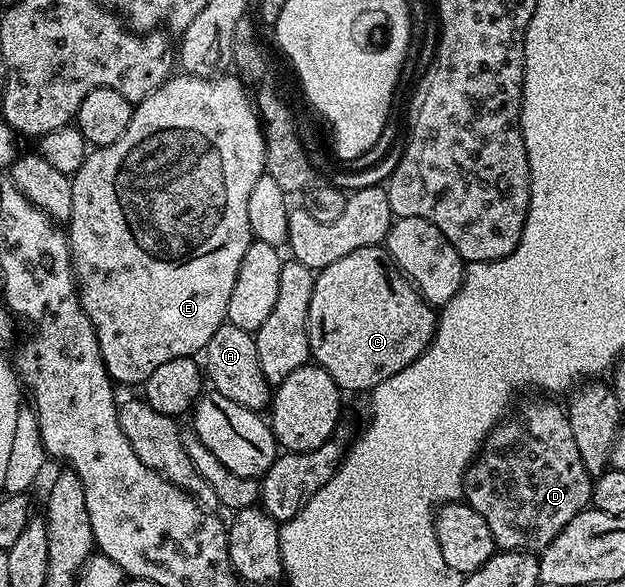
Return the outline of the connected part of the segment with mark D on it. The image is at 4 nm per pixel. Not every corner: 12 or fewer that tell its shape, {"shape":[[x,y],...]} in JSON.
{"shape":[[566,409],[506,415],[464,503],[503,552],[539,554],[590,507]]}

